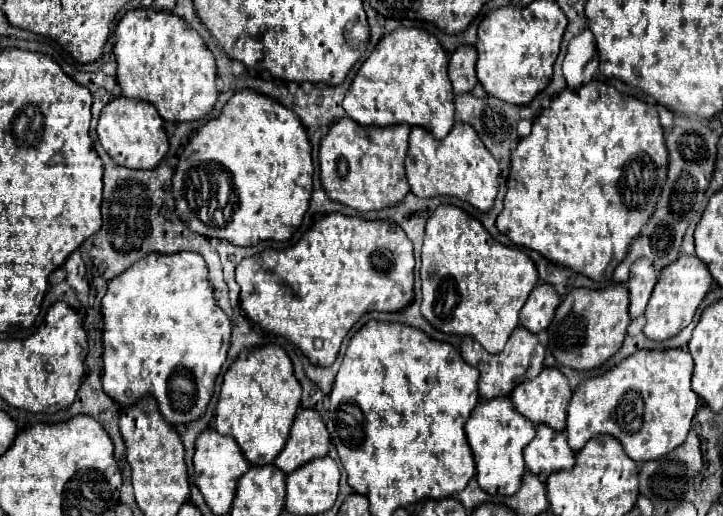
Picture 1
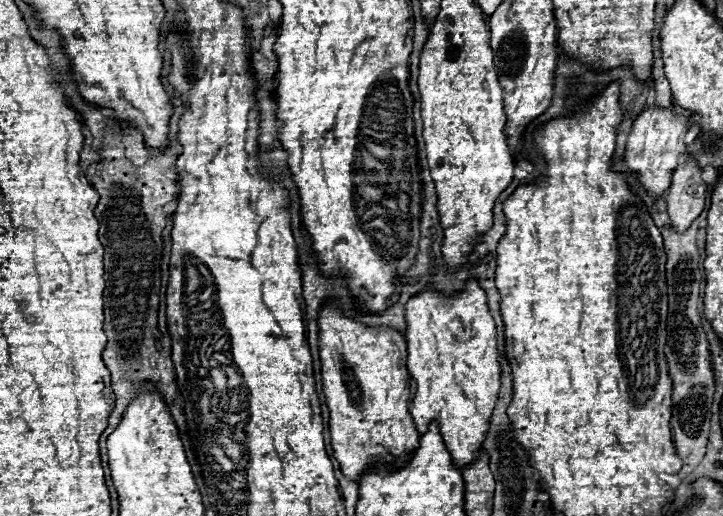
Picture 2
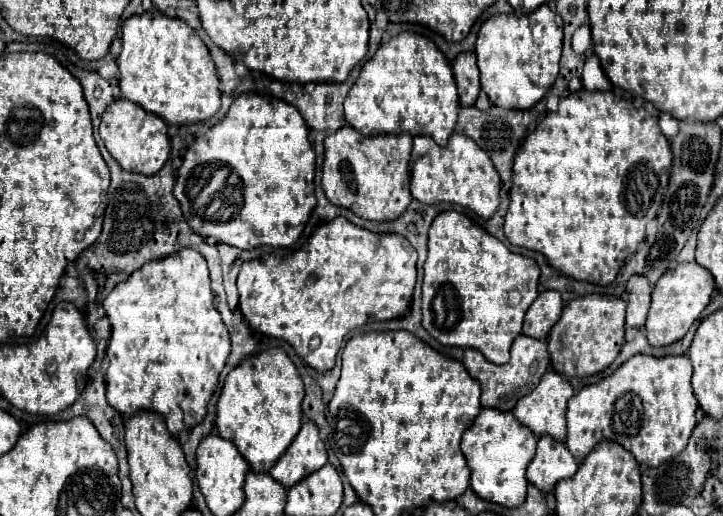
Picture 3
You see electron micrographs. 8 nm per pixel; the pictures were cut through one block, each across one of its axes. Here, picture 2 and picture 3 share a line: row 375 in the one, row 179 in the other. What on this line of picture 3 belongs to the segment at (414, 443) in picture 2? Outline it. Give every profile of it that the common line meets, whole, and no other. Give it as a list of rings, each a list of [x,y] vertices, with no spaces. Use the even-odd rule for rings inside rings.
[[[344,126],[324,138],[324,164],[322,164],[322,188],[326,198],[342,208],[352,210],[356,216],[366,220],[392,220],[400,216],[412,196],[410,196],[410,150],[412,136],[408,132],[402,134],[378,134],[378,136],[362,136],[356,128]]]

